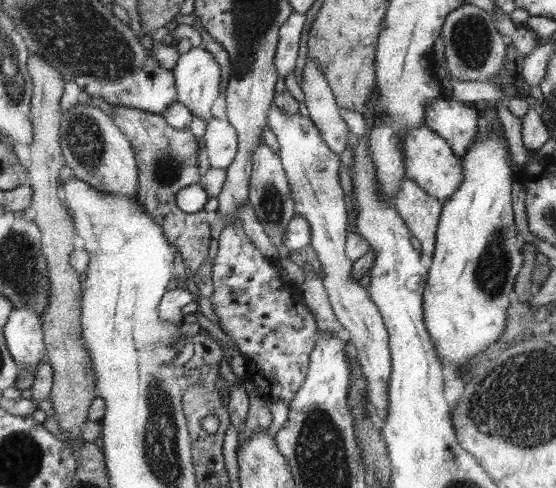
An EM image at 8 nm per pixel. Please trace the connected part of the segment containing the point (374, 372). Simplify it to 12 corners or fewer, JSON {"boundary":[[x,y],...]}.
{"boundary":[[274,103],[269,130],[307,220],[322,281],[368,382],[390,410],[391,339],[351,277],[339,156],[311,118]]}

